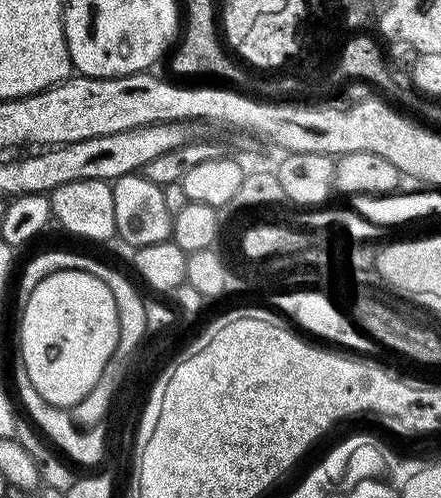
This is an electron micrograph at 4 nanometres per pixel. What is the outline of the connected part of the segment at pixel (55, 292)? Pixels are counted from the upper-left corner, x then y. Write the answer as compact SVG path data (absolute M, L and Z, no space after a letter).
M53 271L44 275L34 286L35 288L27 295L27 304L23 307L23 316L19 319L19 351L23 354L20 355L21 362L29 373L29 381L33 381L33 389L37 389L37 393L41 393L41 397L45 397L45 401L49 401L55 407L71 409L74 408L76 403L86 399L91 394L91 390L102 380L102 371L105 369L106 363L113 357L114 347L119 340L118 311L114 295L105 281L99 280L97 276L93 276L87 271Z

